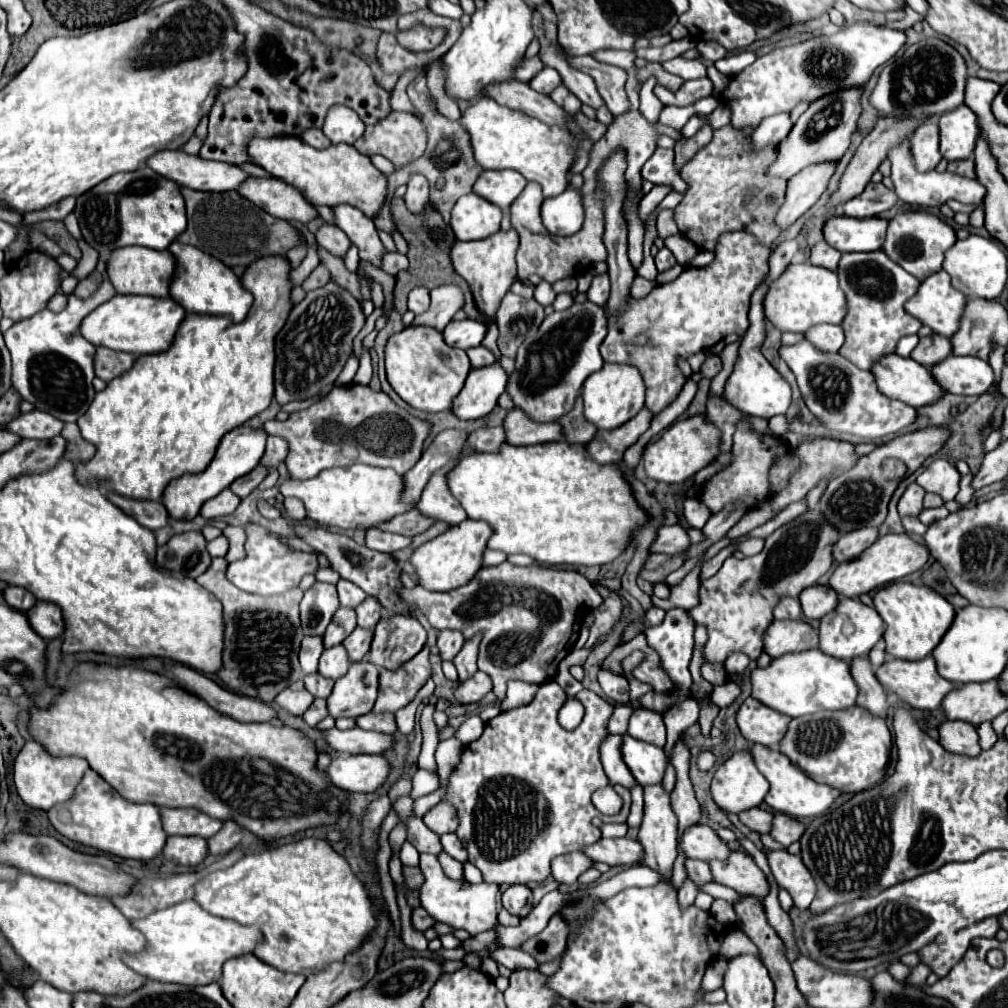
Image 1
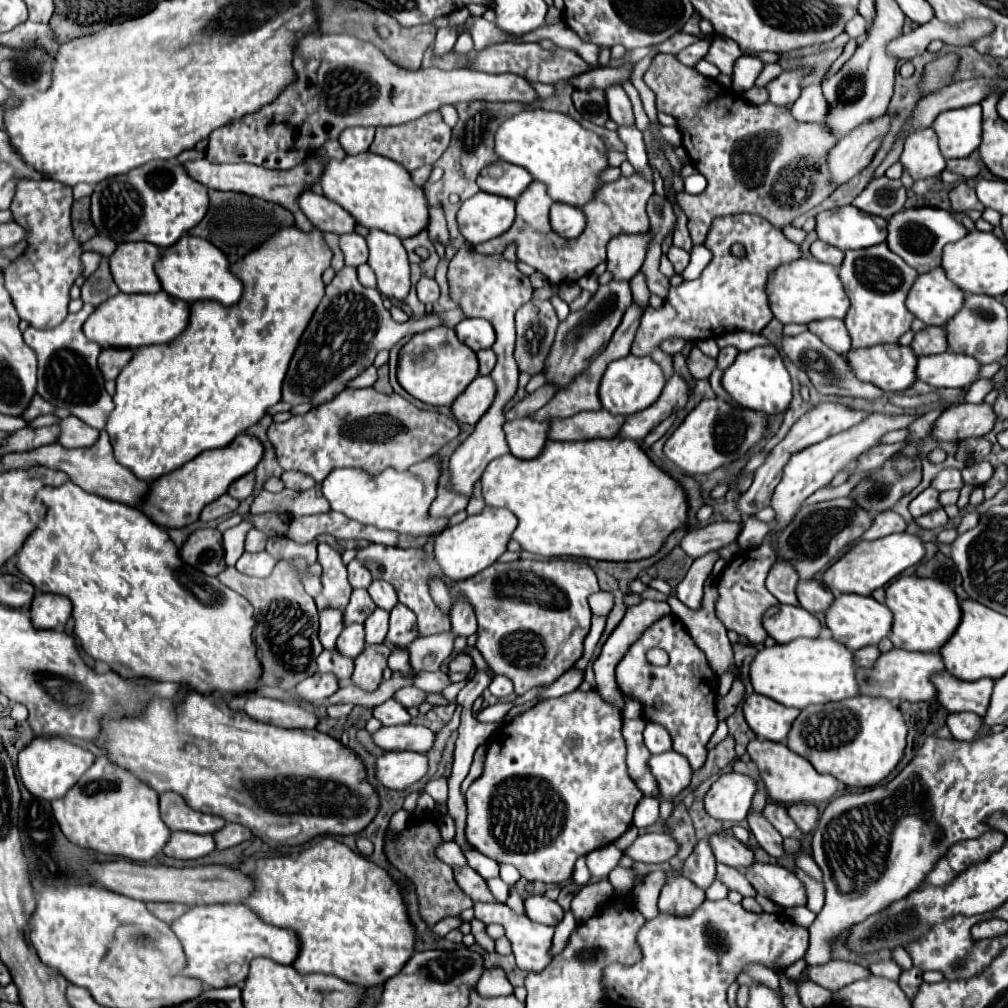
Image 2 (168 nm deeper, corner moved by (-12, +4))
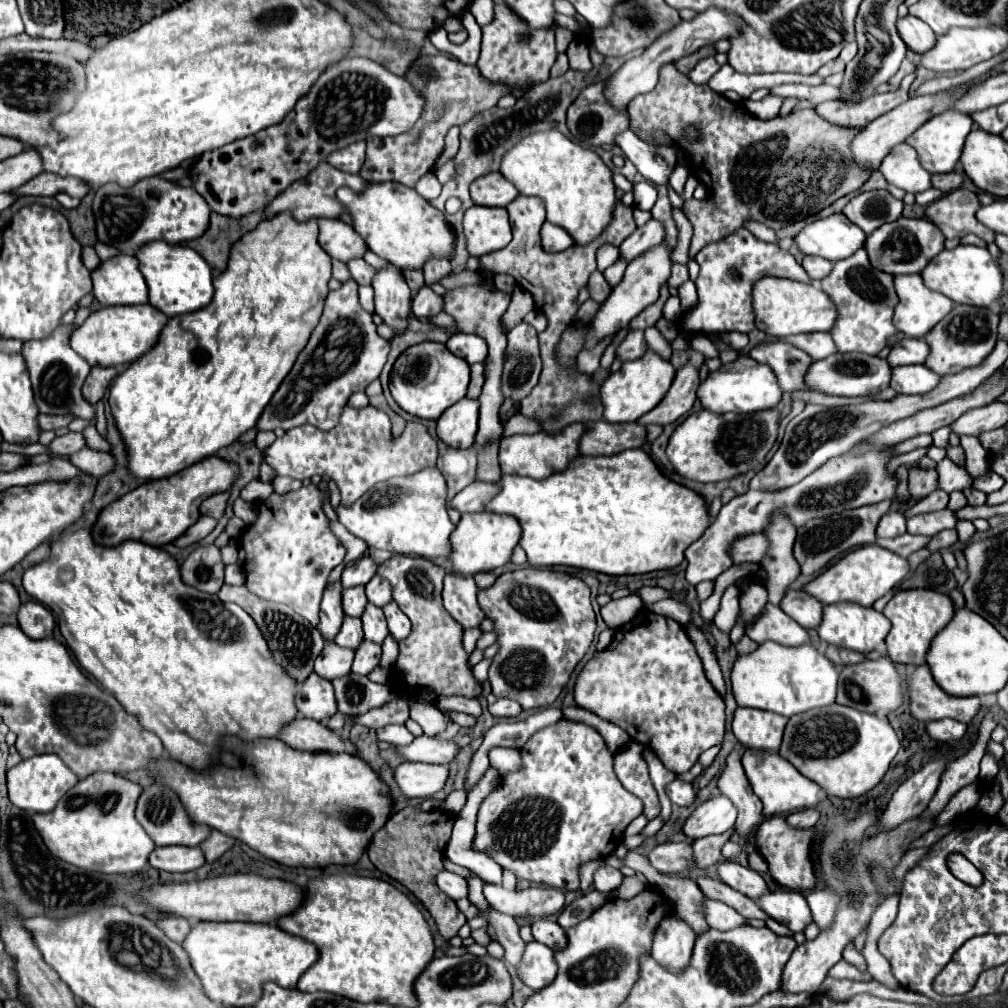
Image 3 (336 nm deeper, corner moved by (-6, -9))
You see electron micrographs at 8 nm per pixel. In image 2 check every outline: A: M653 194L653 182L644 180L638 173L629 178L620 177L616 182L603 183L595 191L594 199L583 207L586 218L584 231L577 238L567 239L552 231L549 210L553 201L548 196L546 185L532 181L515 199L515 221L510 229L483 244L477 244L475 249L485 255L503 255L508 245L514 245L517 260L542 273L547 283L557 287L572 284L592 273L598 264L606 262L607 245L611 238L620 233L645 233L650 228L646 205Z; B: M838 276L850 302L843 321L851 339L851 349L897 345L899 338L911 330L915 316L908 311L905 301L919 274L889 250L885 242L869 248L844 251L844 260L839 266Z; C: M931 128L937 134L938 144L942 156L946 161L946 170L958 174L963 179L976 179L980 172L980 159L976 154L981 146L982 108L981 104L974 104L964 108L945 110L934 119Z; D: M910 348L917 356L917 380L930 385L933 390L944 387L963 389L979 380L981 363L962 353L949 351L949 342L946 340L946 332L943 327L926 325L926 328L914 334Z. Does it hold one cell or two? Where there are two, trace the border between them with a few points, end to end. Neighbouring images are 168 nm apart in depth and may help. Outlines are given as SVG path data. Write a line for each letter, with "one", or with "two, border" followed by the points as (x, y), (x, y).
A: one
B: one
C: two, border (975, 154), (961, 157), (947, 159)
D: two, border (948, 351), (932, 353), (917, 357)

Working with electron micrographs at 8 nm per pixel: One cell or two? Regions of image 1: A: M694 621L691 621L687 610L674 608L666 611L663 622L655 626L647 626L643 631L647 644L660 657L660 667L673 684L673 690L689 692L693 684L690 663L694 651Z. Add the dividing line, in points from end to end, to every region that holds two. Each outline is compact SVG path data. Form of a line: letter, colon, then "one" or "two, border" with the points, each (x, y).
A: one

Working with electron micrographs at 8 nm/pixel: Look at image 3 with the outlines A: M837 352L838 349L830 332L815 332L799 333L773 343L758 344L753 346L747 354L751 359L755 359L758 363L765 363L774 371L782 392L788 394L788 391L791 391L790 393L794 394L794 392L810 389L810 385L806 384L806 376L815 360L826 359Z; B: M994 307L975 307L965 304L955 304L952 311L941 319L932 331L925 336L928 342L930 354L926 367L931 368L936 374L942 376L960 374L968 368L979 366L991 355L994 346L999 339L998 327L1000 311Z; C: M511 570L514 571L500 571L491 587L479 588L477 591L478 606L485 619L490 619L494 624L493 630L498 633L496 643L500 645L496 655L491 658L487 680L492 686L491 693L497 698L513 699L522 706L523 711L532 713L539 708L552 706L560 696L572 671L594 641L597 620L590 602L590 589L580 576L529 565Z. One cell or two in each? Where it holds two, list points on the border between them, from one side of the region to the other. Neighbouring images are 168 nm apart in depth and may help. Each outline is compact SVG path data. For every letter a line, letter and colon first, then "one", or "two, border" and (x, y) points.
A: two, border (780, 340), (801, 348), (815, 359)
B: one
C: one

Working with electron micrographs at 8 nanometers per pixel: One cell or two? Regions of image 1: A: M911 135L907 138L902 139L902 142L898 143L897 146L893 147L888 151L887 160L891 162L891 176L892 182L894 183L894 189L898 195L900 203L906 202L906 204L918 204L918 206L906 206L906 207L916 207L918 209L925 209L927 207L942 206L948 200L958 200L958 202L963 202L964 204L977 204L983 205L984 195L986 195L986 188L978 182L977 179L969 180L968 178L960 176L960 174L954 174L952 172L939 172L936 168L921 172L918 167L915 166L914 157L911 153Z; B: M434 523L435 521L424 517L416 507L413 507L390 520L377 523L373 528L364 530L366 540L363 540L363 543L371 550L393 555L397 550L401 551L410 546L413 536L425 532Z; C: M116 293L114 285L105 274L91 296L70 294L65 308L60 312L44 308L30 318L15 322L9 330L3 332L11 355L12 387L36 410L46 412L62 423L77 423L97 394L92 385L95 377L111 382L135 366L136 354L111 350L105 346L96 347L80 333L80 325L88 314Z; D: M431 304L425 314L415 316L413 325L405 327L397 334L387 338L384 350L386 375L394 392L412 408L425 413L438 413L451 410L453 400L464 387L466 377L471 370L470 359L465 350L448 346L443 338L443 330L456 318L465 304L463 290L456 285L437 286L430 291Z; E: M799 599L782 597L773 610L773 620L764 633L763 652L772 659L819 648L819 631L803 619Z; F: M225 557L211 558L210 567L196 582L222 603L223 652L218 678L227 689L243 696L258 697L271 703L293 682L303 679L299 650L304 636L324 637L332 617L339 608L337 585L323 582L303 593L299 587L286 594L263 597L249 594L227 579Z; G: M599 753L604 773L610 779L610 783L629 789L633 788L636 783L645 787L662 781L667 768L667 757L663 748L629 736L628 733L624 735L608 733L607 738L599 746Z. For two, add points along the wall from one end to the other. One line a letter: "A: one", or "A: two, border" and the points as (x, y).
A: one
B: two, border (373, 528), (402, 533), (412, 538)
C: two, border (97, 347), (93, 355), (95, 376)
D: two, border (413, 325), (430, 325), (442, 333)
E: two, border (775, 619), (789, 619), (803, 619)
F: two, border (303, 593), (298, 605), (298, 616), (301, 630), (305, 635)
G: two, border (622, 735), (620, 745), (622, 761), (637, 782)

